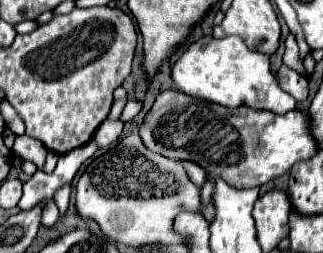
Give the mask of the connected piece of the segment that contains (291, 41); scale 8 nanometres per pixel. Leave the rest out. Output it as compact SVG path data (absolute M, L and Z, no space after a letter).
M289 33L289 37L285 39L285 55L283 55L283 61L285 61L291 69L295 69L295 71L299 71L299 73L303 75L303 63L299 61L297 39L295 39L293 33Z

